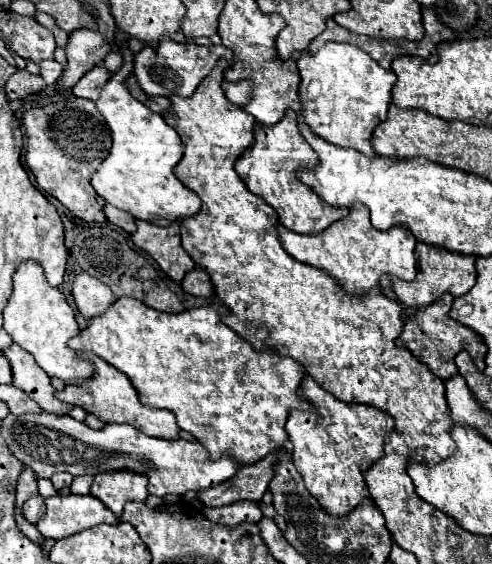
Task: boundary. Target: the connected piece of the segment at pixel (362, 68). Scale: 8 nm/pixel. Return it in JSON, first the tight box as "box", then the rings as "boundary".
{"box":[297,43,395,157],"boundary":[[[327,43],[317,55],[303,51],[297,65],[301,75],[301,115],[309,129],[333,145],[351,147],[373,157],[371,135],[391,105],[391,89],[395,85],[393,71],[385,71],[373,63],[365,51],[357,51],[357,47],[343,43]]]}

